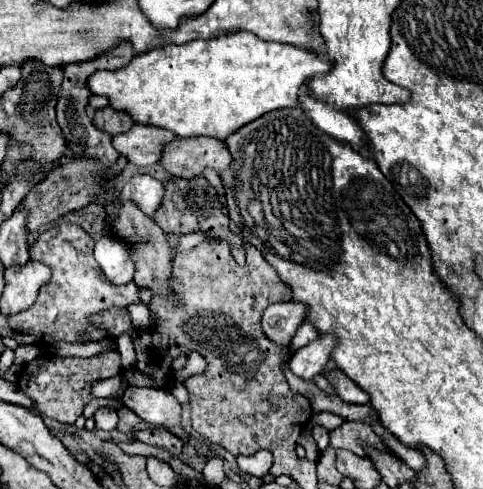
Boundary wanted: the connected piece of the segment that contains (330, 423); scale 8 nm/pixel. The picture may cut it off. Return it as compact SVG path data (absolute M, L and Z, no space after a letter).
M320 412L320 414L314 414L312 418L310 418L310 428L314 428L314 426L322 426L322 428L326 428L328 432L332 432L334 428L338 428L338 426L342 426L342 418L340 416L336 416L336 414L332 414L332 412Z

